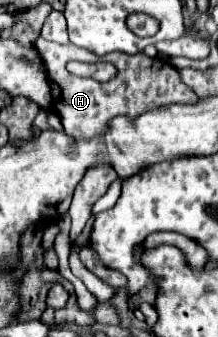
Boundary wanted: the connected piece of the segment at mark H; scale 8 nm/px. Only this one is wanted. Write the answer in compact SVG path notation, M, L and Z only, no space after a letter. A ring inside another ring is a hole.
M37 39L35 49L45 59L47 69L47 81L51 85L51 97L53 97L53 109L59 113L61 123L65 127L65 133L75 139L87 139L95 137L95 133L103 133L101 129L107 127L107 121L111 117L117 117L119 113L127 113L127 117L135 117L135 113L145 113L147 109L159 109L159 105L173 105L183 103L189 105L191 101L199 101L195 91L187 89L183 85L183 79L179 77L179 71L171 67L169 61L155 57L149 59L145 53L139 55L125 55L125 53L109 53L103 57L93 55L87 49L79 49L71 43L59 45L45 39ZM69 61L83 61L83 63L97 63L97 61L109 61L117 67L117 77L99 83L93 79L83 79L77 75L71 75L67 71Z

